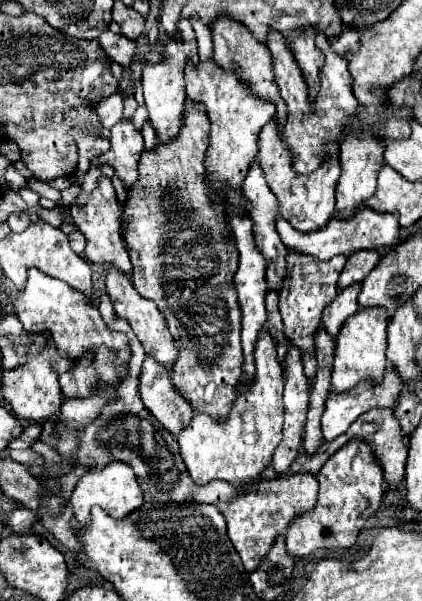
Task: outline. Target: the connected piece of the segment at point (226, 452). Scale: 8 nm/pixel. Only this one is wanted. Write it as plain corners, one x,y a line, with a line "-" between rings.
267,329
259,333
253,357
255,357
255,375
251,381
239,383
237,399
233,401
229,417
213,419
207,413
195,411
191,423
177,437
187,471
199,485
209,483
211,479
225,479
233,485
249,483
267,469
273,449
279,445
283,427
285,377
283,367
277,361
275,341

